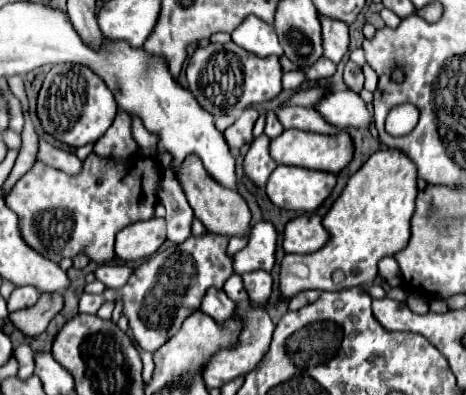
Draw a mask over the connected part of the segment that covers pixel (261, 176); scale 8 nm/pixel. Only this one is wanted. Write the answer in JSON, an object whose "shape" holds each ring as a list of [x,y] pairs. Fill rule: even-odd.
{"shape":[[[260,135],[252,141],[246,157],[244,157],[244,163],[242,163],[242,169],[244,169],[244,175],[256,185],[256,187],[266,187],[266,181],[268,177],[272,175],[272,171],[276,169],[276,161],[272,161],[270,153],[268,153],[268,143],[270,139],[266,135]]]}

